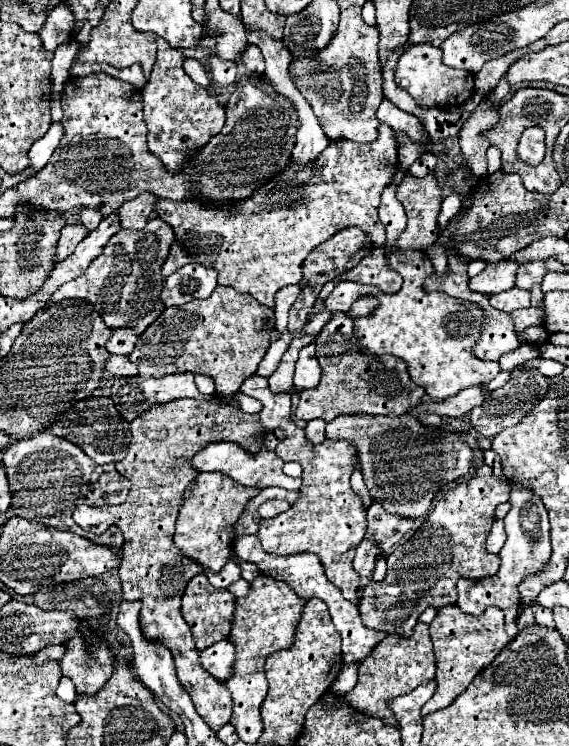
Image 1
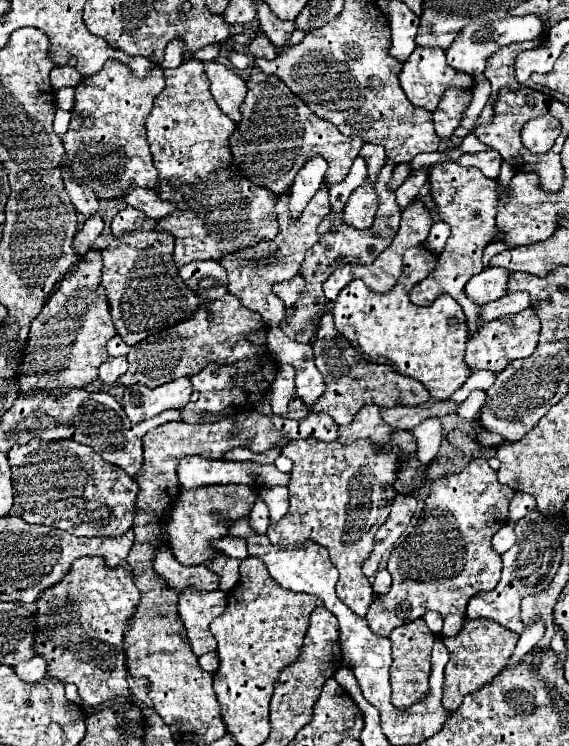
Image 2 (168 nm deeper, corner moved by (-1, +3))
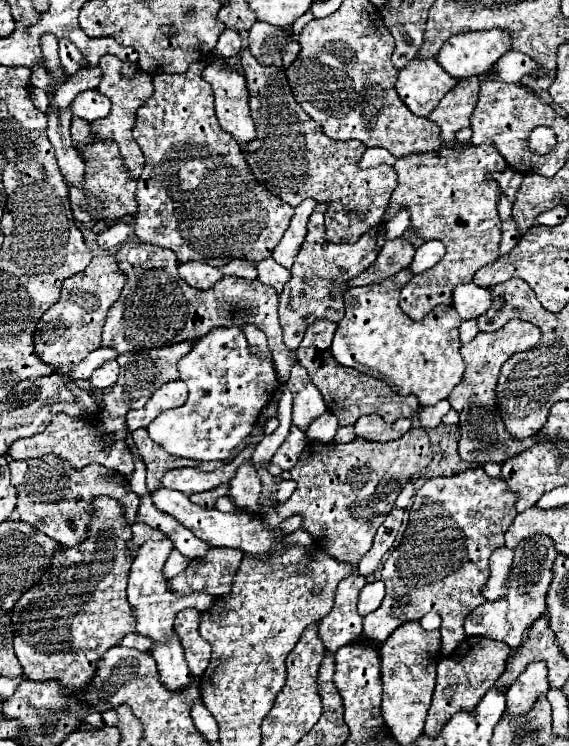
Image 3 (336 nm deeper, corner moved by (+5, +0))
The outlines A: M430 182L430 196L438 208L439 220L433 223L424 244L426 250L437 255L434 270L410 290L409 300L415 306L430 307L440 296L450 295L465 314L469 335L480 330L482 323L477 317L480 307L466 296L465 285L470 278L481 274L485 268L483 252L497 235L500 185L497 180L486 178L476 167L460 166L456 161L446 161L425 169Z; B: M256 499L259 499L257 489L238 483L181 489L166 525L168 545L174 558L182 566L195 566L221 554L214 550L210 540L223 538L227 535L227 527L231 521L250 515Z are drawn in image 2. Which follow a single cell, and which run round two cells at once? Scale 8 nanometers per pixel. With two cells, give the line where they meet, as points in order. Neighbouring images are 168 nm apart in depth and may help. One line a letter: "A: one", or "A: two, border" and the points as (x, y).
A: two, border (440, 221), (443, 221), (449, 227), (450, 233), (443, 249), (438, 255)
B: one

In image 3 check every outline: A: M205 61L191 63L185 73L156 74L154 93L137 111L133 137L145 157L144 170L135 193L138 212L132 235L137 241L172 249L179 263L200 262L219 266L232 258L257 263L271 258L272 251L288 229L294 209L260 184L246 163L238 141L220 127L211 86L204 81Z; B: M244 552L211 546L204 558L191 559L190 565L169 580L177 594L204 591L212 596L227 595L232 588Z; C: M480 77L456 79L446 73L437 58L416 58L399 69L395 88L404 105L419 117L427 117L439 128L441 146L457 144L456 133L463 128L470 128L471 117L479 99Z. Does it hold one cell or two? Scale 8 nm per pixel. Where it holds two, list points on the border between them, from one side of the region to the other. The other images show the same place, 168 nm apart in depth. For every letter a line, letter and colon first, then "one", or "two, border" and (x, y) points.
A: one
B: one
C: two, border (458, 79), (455, 85), (427, 115), (427, 118)

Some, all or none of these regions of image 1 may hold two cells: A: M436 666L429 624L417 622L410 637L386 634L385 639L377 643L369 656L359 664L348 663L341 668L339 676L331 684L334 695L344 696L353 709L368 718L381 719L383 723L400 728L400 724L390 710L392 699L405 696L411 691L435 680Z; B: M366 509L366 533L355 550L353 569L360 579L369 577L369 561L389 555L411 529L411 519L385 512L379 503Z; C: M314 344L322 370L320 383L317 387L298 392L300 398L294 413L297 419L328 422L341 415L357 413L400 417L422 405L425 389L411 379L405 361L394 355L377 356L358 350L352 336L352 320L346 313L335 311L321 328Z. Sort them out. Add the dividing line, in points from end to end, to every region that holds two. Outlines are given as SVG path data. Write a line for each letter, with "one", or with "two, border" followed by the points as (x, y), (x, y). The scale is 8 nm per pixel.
A: two, border (359, 664), (357, 680), (344, 696)
B: one
C: one

